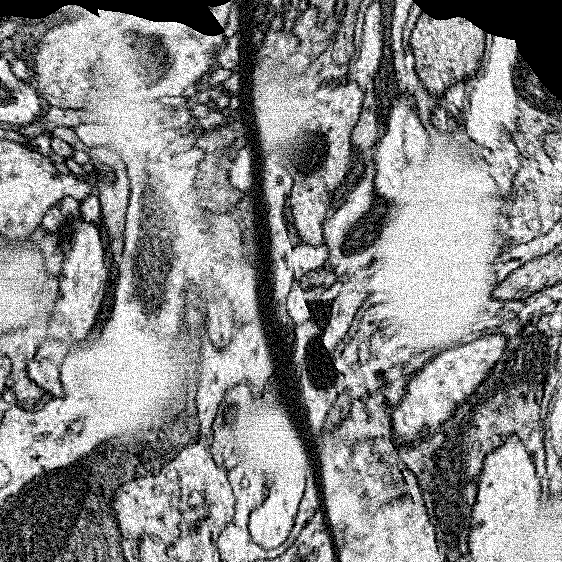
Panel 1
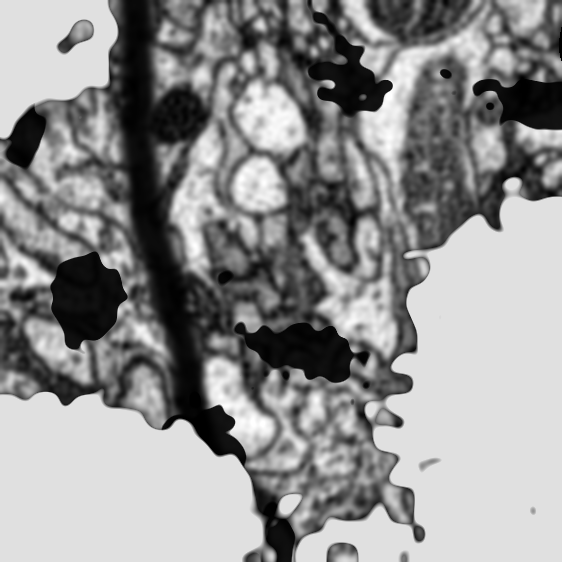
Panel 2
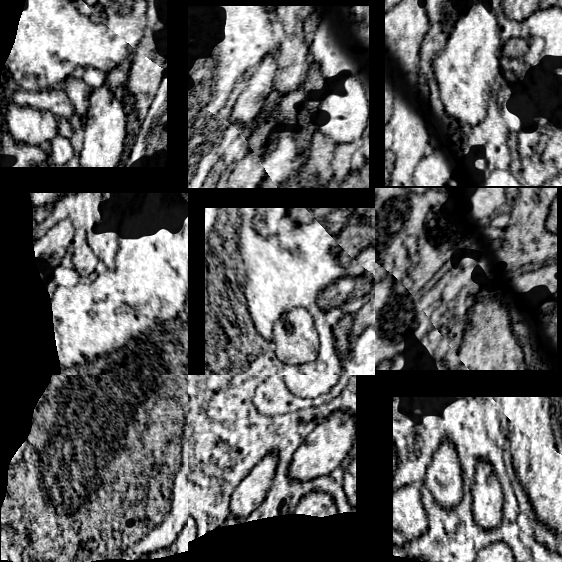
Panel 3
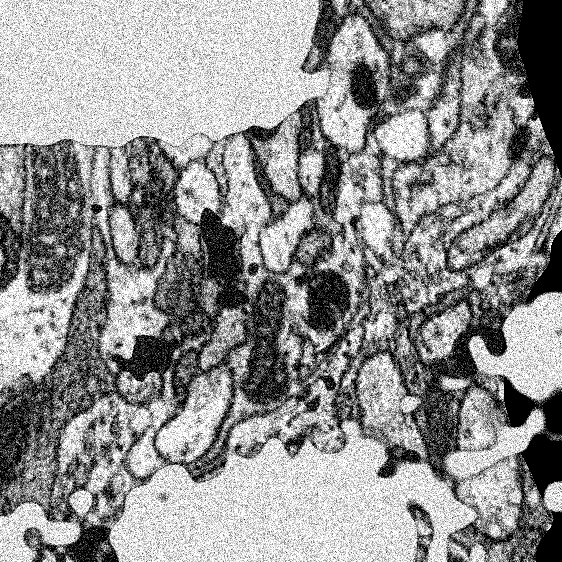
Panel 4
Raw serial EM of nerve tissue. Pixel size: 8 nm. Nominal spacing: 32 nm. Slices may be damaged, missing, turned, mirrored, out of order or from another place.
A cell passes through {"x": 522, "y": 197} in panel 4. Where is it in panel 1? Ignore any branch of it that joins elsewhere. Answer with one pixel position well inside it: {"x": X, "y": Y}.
{"x": 554, "y": 269}

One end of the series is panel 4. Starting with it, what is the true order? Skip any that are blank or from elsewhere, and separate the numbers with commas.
4, 2, 3, 1

